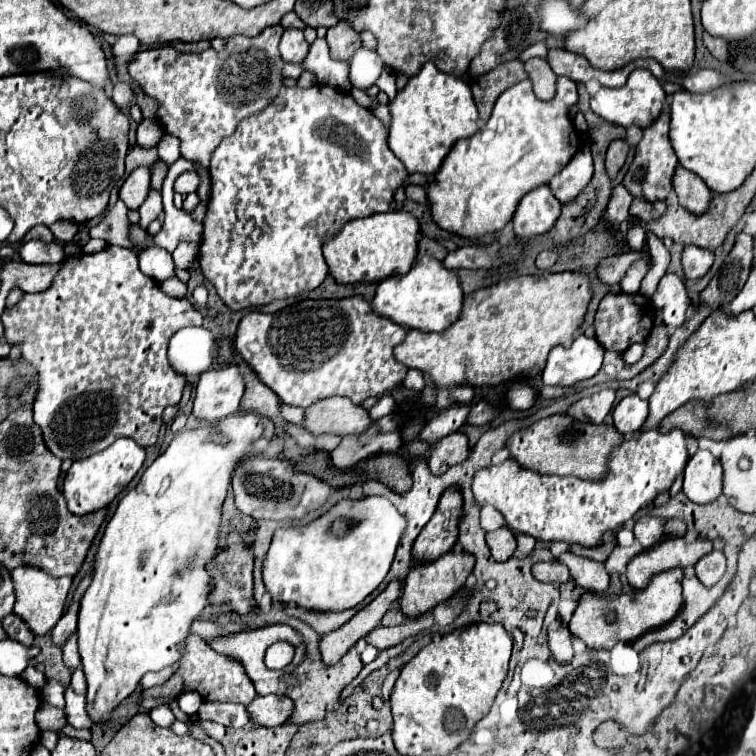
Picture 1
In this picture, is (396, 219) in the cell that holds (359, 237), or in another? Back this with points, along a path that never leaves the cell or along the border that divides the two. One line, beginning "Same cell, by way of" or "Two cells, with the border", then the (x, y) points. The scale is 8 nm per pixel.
Same cell, by way of (369, 236)

